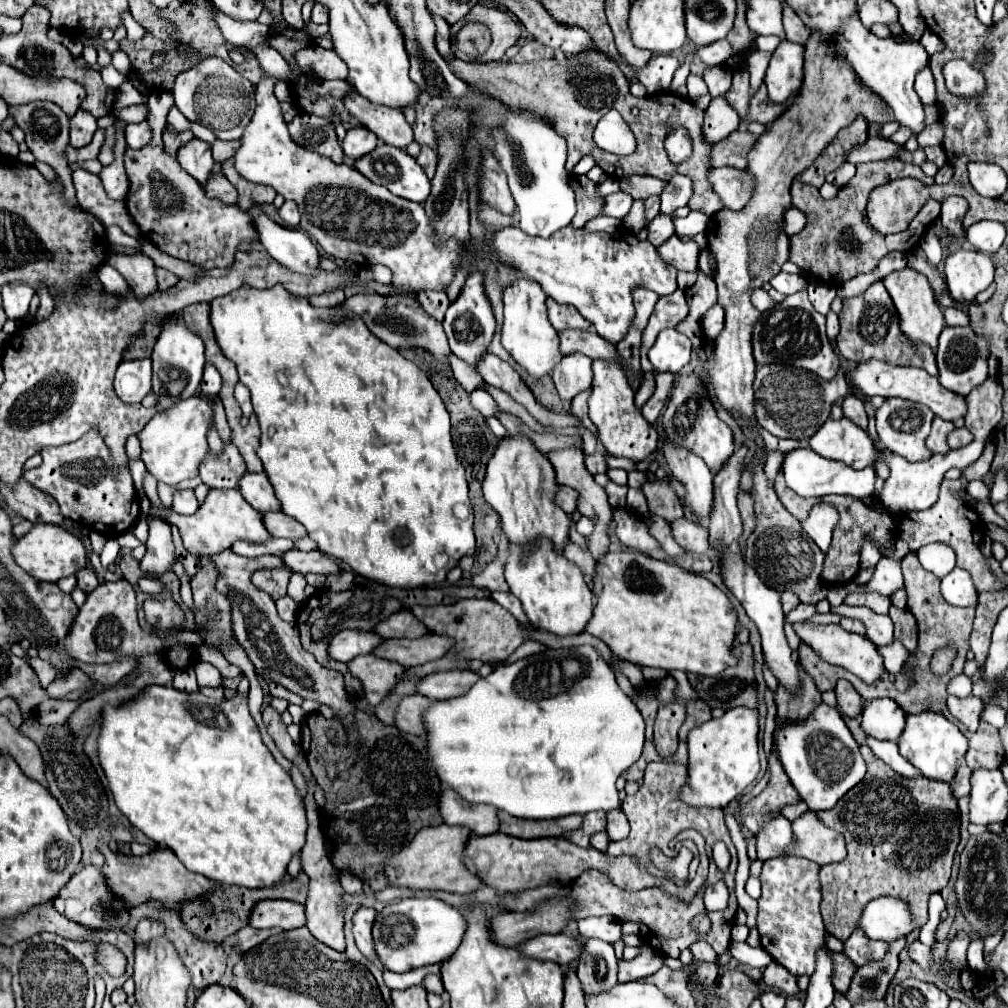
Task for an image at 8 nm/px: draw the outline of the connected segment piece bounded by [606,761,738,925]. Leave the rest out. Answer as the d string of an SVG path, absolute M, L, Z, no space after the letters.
M648 763L646 767L646 775L644 775L644 783L642 787L638 789L636 795L628 795L624 801L622 801L622 811L626 813L628 821L630 821L630 835L622 841L616 841L616 843L610 843L608 849L606 849L606 855L610 857L618 857L618 855L630 855L630 857L638 857L638 861L642 861L642 855L648 851L650 845L658 845L660 849L664 849L664 853L668 853L668 843L682 831L682 829L696 829L704 835L706 839L706 847L708 851L712 849L712 845L716 841L724 841L730 855L732 855L732 861L730 861L730 867L726 873L722 873L714 859L710 859L710 875L708 875L708 881L704 885L704 889L708 885L714 885L718 881L724 881L726 887L730 889L730 901L728 905L732 905L732 925L734 925L734 913L738 909L736 905L736 897L734 897L734 873L736 873L736 865L738 865L738 859L736 859L736 849L734 849L734 843L730 839L730 833L728 833L728 827L724 823L724 813L722 809L694 809L694 807L688 807L686 803L682 803L678 799L678 791L680 787L686 783L686 765L682 763Z

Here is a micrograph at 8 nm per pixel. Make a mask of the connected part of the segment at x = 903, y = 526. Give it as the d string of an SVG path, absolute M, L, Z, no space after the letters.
M944 479L942 481L942 487L940 487L940 495L938 495L938 501L928 507L926 511L916 511L916 513L906 513L898 525L898 537L908 543L910 551L918 551L922 545L928 545L928 543L946 543L954 549L956 553L956 567L962 567L966 569L972 579L974 579L974 587L978 589L978 593L982 591L1000 591L1006 589L1005 585L1002 585L986 567L984 563L984 557L980 553L980 539L984 535L984 527L982 525L976 525L976 523L982 523L982 519L978 517L976 511L972 511L968 505L964 505L960 499L954 497L954 491L960 491L966 487L966 479L956 479L956 481L950 481L950 479Z

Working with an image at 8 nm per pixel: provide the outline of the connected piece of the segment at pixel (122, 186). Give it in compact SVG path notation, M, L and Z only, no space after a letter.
M118 118L114 123L117 129L116 145L114 146L115 160L112 165L104 167L100 173L100 179L104 183L106 193L112 199L124 199L130 191L130 181L126 179L126 171L124 171L124 163L122 163L122 155L126 151L126 140L124 136L125 123Z

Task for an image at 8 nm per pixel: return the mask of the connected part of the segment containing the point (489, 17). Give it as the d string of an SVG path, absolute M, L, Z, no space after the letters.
M478 3L476 7L472 7L472 11L460 23L456 23L452 27L452 51L454 53L458 53L456 33L464 23L482 23L492 33L492 43L490 43L488 51L478 57L484 63L500 61L504 57L506 49L512 47L520 37L520 25L516 21L512 21L512 17L506 11L500 11L500 9L494 9L494 7L484 7L484 5Z

